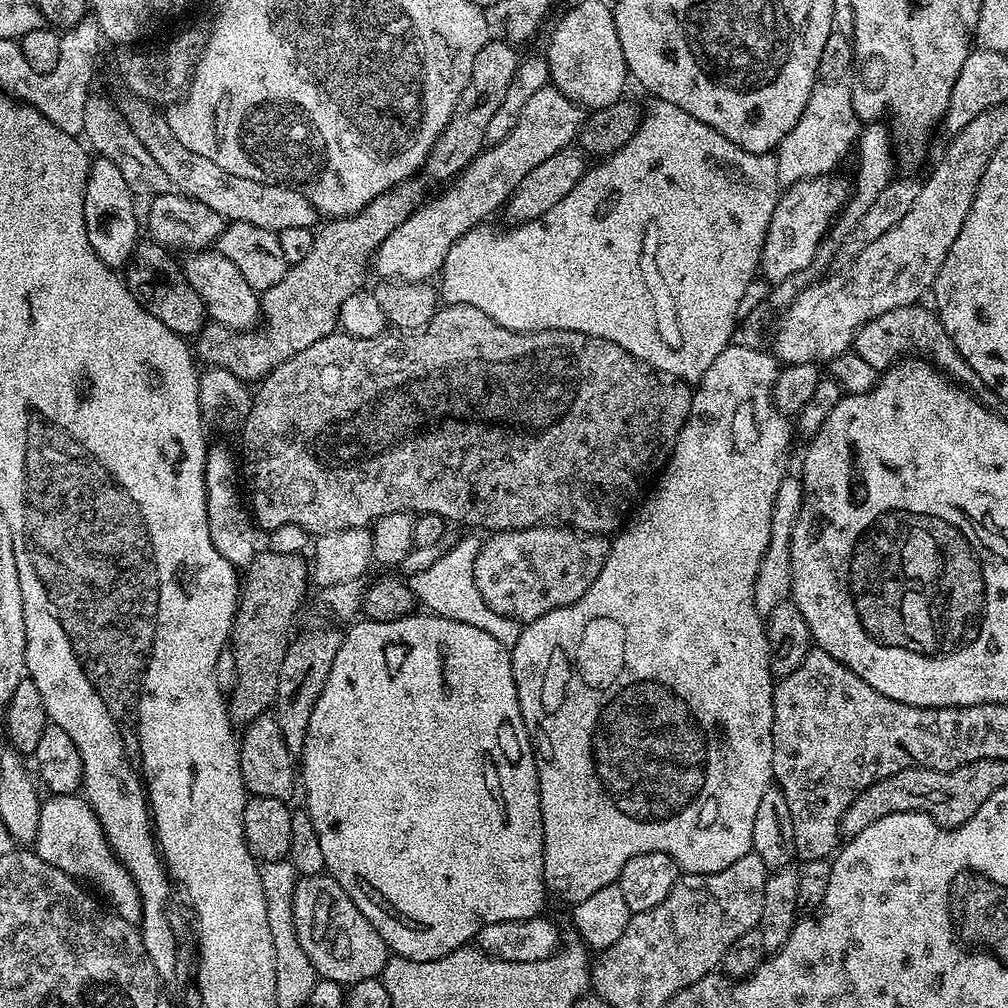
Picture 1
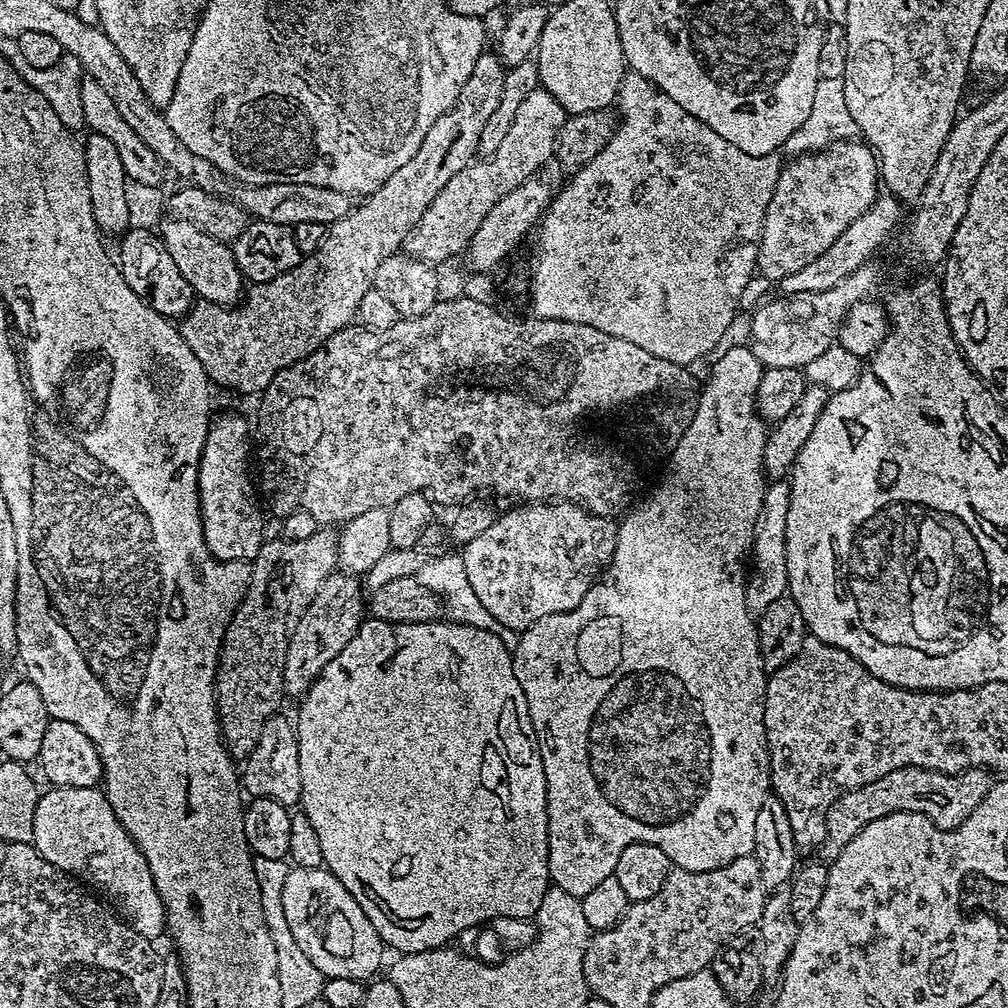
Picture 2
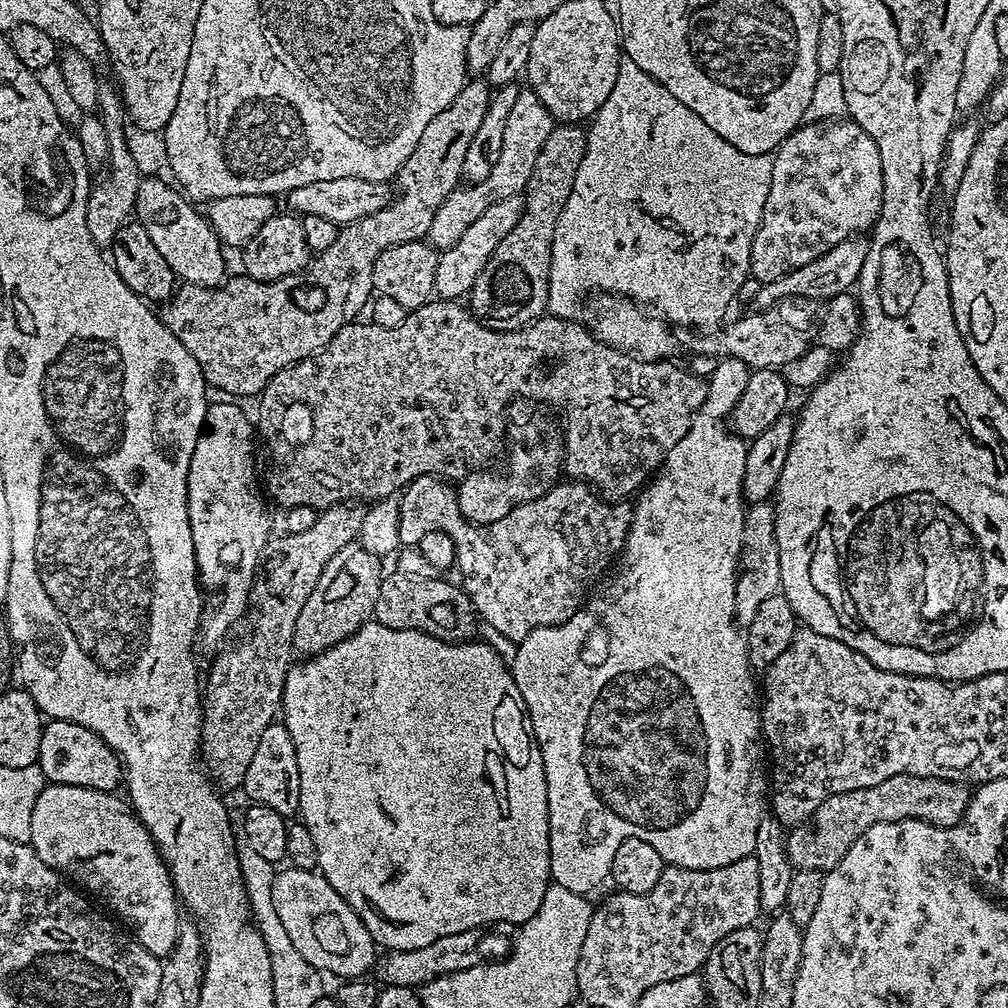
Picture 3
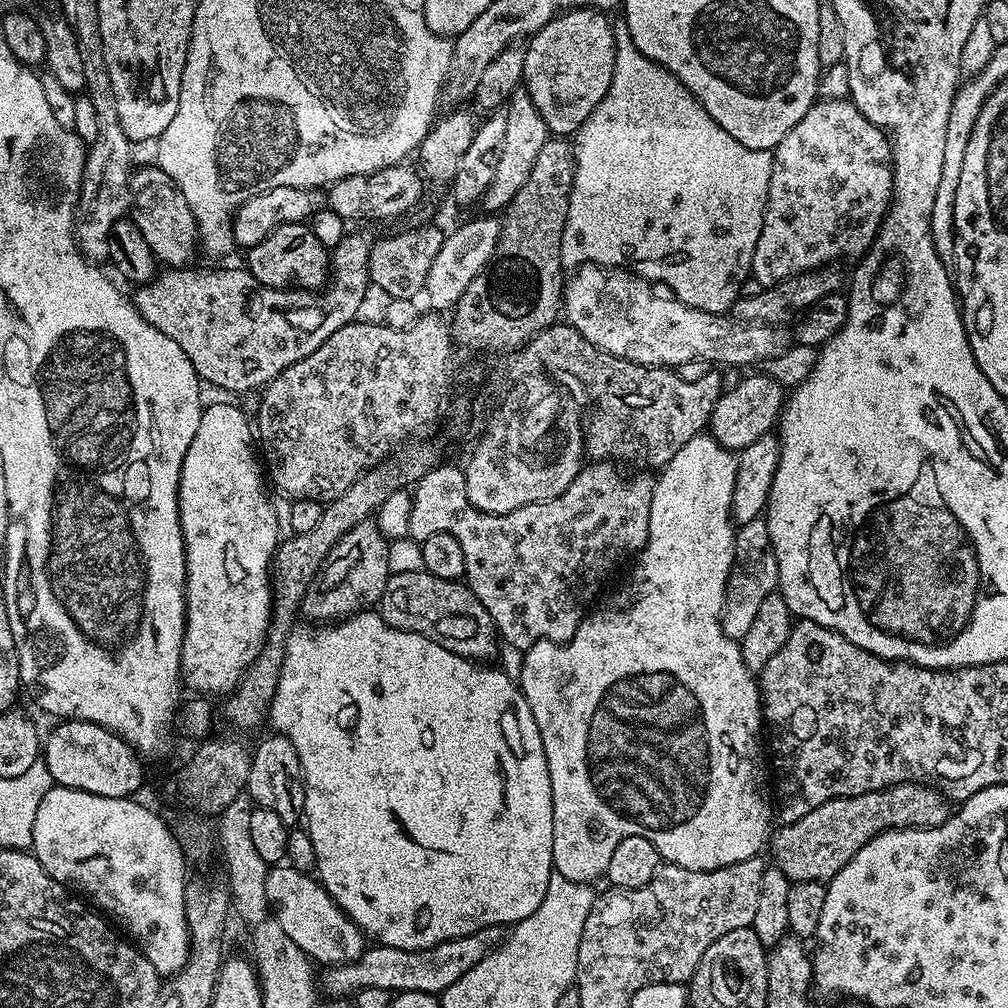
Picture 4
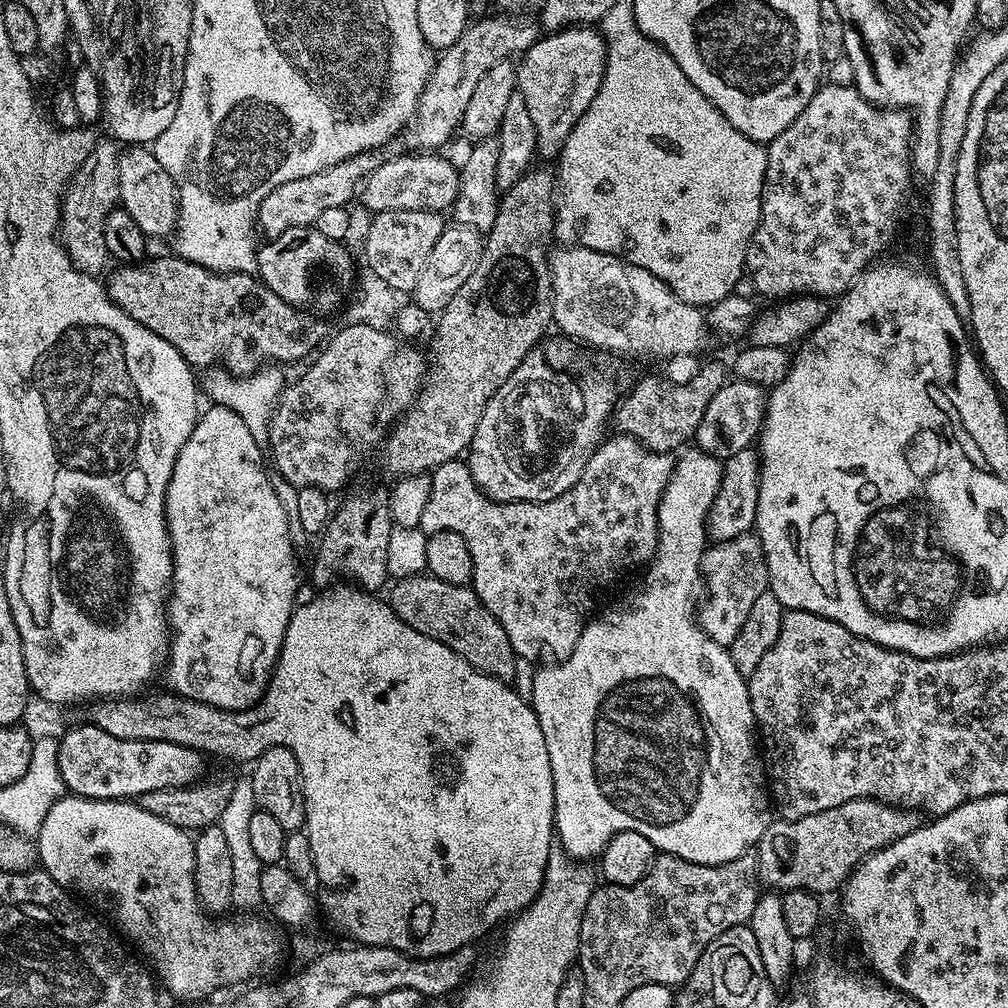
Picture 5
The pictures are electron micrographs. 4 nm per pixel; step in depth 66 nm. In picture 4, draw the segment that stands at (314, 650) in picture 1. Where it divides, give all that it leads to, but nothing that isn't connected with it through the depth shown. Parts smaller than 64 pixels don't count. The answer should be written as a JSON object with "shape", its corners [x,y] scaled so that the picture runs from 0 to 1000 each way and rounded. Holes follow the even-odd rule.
{"shape":[[[368,515],[351,522],[323,550],[319,562],[306,581],[298,599],[301,614],[306,617],[332,617],[376,600],[379,585],[387,570],[384,560],[386,537],[377,528],[376,519]],[[317,615],[317,616],[310,616]]]}

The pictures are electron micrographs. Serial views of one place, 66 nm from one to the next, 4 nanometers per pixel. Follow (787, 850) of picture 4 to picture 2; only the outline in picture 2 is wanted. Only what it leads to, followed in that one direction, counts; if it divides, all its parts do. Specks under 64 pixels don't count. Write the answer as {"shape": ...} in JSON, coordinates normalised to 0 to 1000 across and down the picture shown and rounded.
{"shape":[[[892,762],[875,768],[867,776],[848,782],[830,792],[819,812],[816,852],[824,855],[863,815],[888,806],[915,808],[928,821],[949,821],[974,800],[974,792],[982,788],[986,770],[979,762],[960,762],[957,766],[928,766],[918,762]]]}

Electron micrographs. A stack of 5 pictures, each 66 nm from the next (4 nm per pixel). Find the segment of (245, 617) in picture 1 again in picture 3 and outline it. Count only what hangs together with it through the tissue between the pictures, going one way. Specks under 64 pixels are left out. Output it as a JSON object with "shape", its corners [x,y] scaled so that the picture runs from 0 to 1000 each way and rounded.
{"shape":[[[357,498],[332,500],[330,504],[322,504],[316,509],[316,511],[314,511],[312,522],[308,522],[308,526],[300,526],[300,530],[287,528],[285,530],[277,530],[278,532],[271,531],[263,542],[262,551],[258,553],[258,562],[254,569],[254,574],[250,577],[250,594],[248,596],[248,615],[250,611],[250,624],[243,629],[242,635],[236,636],[231,643],[226,643],[223,647],[215,649],[214,657],[211,659],[210,664],[207,665],[206,675],[204,671],[204,678],[200,683],[200,713],[198,716],[198,744],[200,747],[200,758],[208,767],[209,773],[216,776],[219,783],[237,783],[239,779],[241,779],[242,773],[244,772],[244,764],[248,764],[248,755],[252,753],[252,747],[256,740],[256,736],[260,732],[260,724],[264,724],[264,720],[268,720],[272,717],[282,696],[284,669],[292,658],[290,634],[292,633],[292,620],[296,617],[296,609],[300,609],[300,601],[304,601],[304,593],[308,593],[308,589],[312,589],[312,581],[315,577],[315,573],[319,573],[319,565],[323,565],[323,558],[327,558],[327,554],[331,554],[331,550],[335,550],[335,546],[339,546],[339,542],[350,539],[350,537],[356,533],[357,527],[359,526],[362,507],[362,501]]]}

